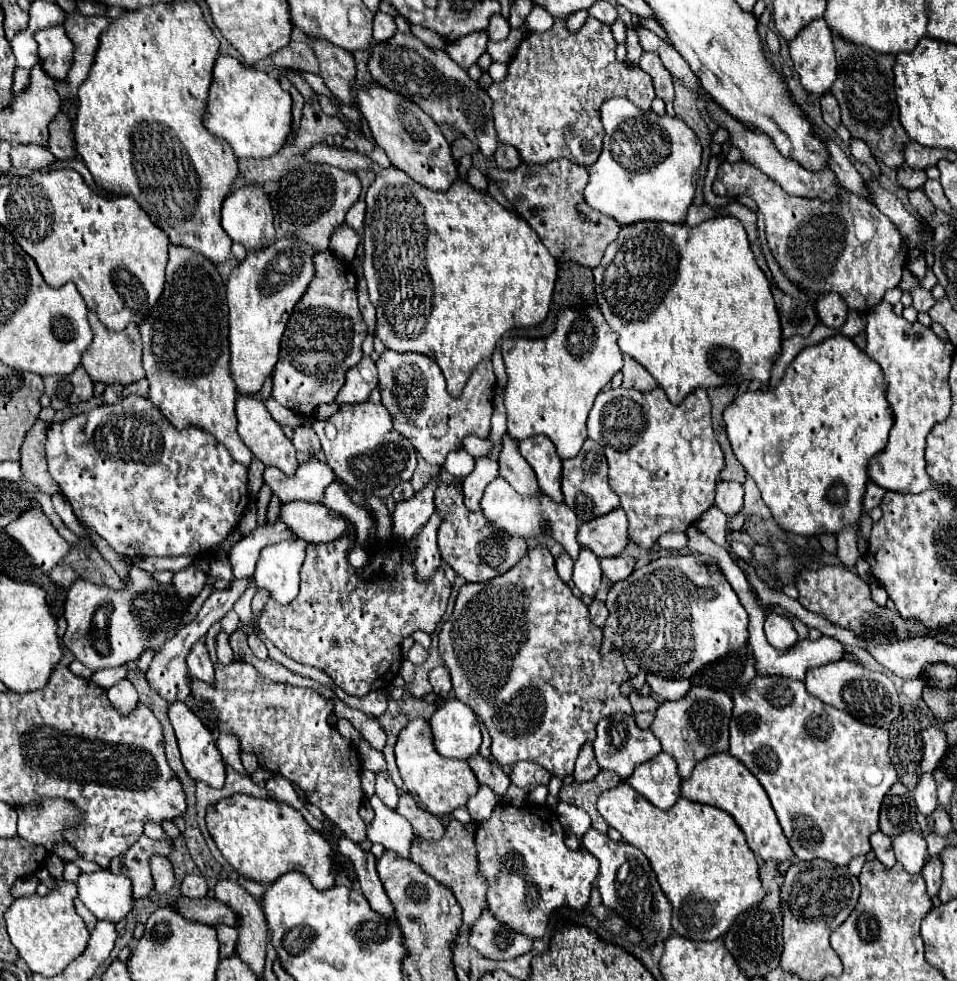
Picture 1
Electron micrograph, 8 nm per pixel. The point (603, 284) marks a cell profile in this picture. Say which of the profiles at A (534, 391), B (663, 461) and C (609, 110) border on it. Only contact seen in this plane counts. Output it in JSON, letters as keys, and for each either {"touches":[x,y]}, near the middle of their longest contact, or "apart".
{"A":{"touches":[610,327]},"B":{"touches":[683,398]},"C":{"touches":[655,221]}}

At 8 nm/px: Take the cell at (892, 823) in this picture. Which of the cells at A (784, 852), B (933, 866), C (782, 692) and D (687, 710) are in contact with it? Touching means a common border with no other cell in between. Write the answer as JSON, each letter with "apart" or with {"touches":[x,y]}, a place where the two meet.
{"A":"apart","B":"apart","C":{"touches":[881,803]},"D":"apart"}

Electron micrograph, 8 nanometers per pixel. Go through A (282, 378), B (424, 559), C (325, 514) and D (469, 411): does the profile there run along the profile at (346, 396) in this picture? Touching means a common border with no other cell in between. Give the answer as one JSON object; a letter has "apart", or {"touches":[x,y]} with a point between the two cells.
{"A":{"touches":[345,377]},"B":"apart","C":"apart","D":{"touches":[377,374]}}

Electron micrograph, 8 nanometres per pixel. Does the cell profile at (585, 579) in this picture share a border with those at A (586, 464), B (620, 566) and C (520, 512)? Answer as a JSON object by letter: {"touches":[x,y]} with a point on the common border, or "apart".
{"A":"apart","B":{"touches":[600,567]},"C":{"touches":[577,556]}}

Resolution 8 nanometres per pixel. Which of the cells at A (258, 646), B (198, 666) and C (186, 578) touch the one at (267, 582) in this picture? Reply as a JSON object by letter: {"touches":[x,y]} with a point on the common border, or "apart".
{"A":"apart","B":"apart","C":"apart"}

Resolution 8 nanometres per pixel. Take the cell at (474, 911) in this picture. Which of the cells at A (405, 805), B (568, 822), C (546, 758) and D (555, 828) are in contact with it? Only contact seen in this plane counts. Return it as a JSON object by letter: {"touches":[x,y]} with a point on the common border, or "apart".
{"A":{"touches":[431,839]},"B":"apart","C":"apart","D":{"touches":[478,868]}}

